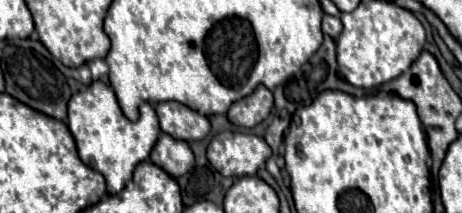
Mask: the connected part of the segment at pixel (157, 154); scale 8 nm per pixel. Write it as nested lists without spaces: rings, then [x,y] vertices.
[[[160,134],[150,154],[150,160],[162,170],[166,170],[172,178],[184,176],[194,166],[194,154],[190,146],[182,140],[174,140],[168,134]]]

